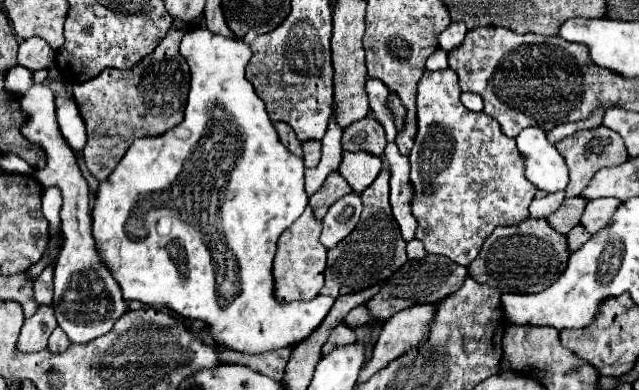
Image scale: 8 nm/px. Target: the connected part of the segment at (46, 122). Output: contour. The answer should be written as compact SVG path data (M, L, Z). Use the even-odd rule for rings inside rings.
M55 64L48 67L48 75L43 85L31 87L23 99L21 107L23 113L29 117L23 125L23 135L45 149L47 165L35 171L35 179L43 187L59 187L63 193L63 209L61 209L61 229L63 229L63 247L55 265L55 299L53 311L57 317L59 327L67 333L71 343L89 343L115 325L115 321L127 311L127 303L123 299L119 283L115 283L113 275L107 271L103 259L95 251L95 239L91 233L91 215L89 215L89 187L81 169L77 165L73 149L63 139L57 115L55 115L55 95L49 89L49 82L60 77Z

